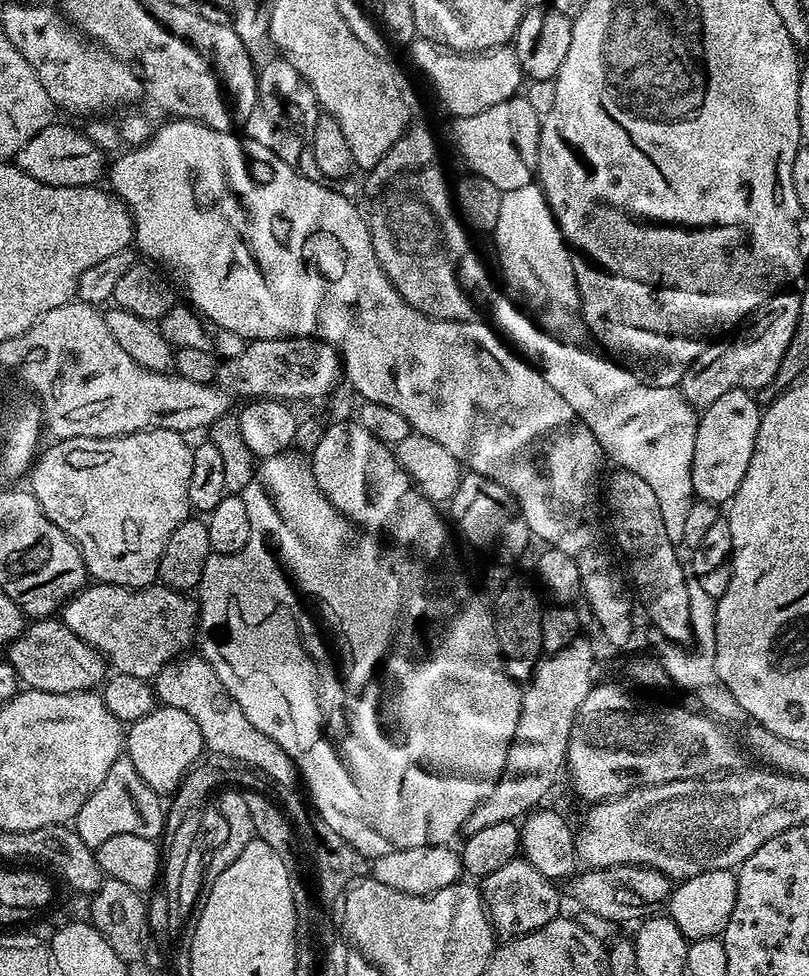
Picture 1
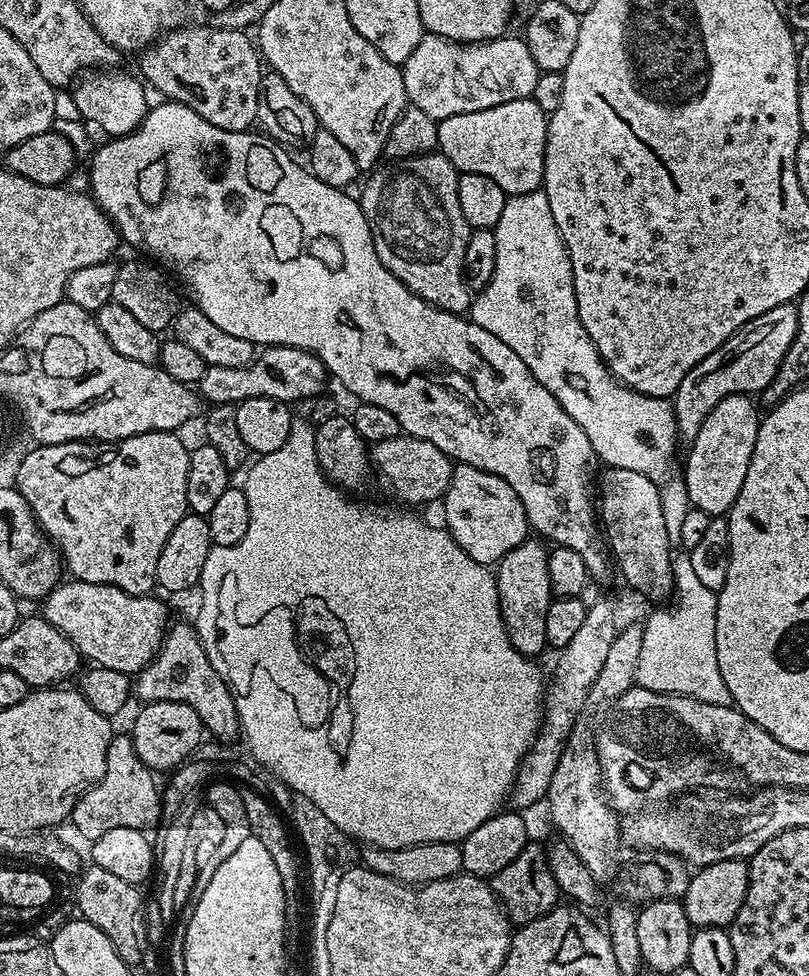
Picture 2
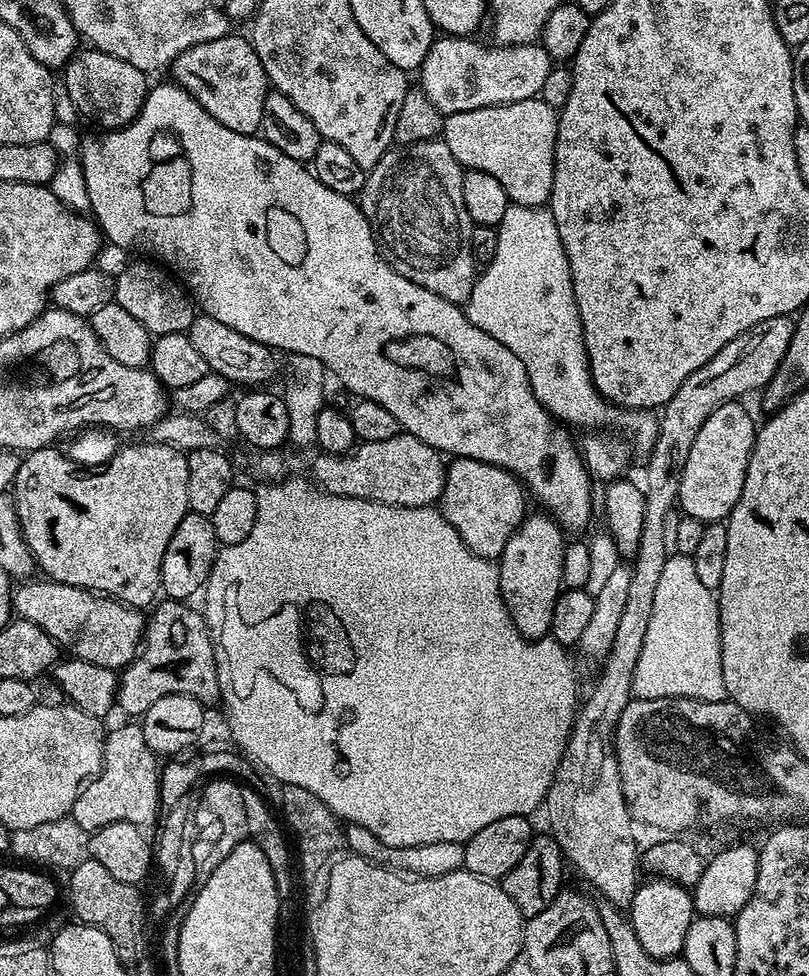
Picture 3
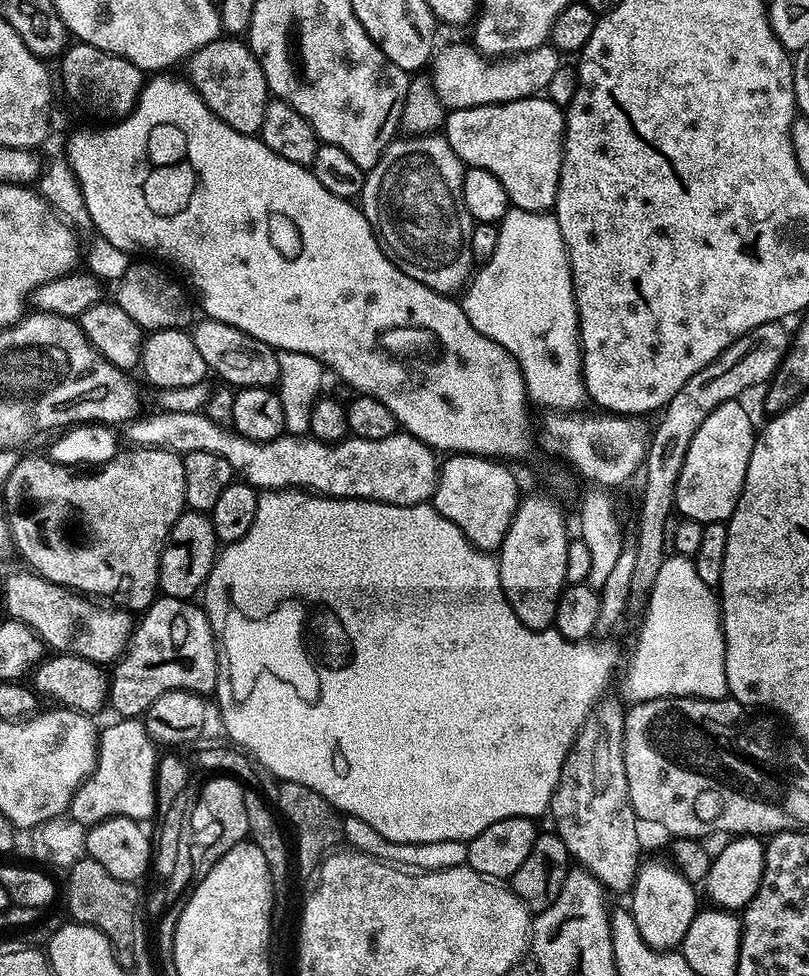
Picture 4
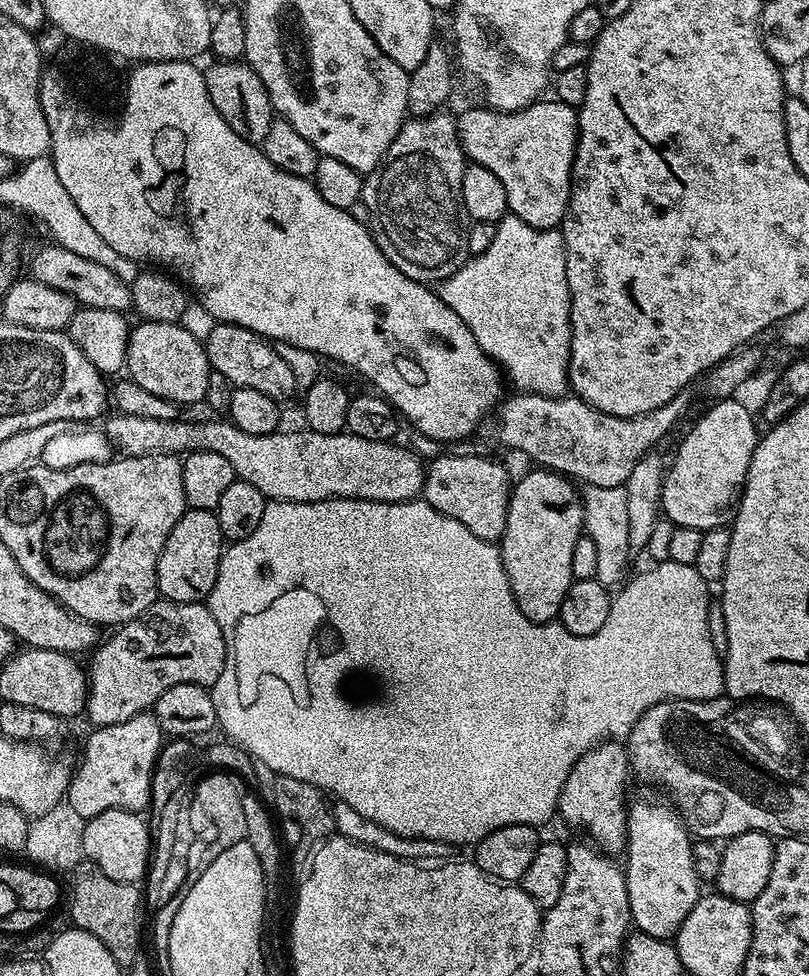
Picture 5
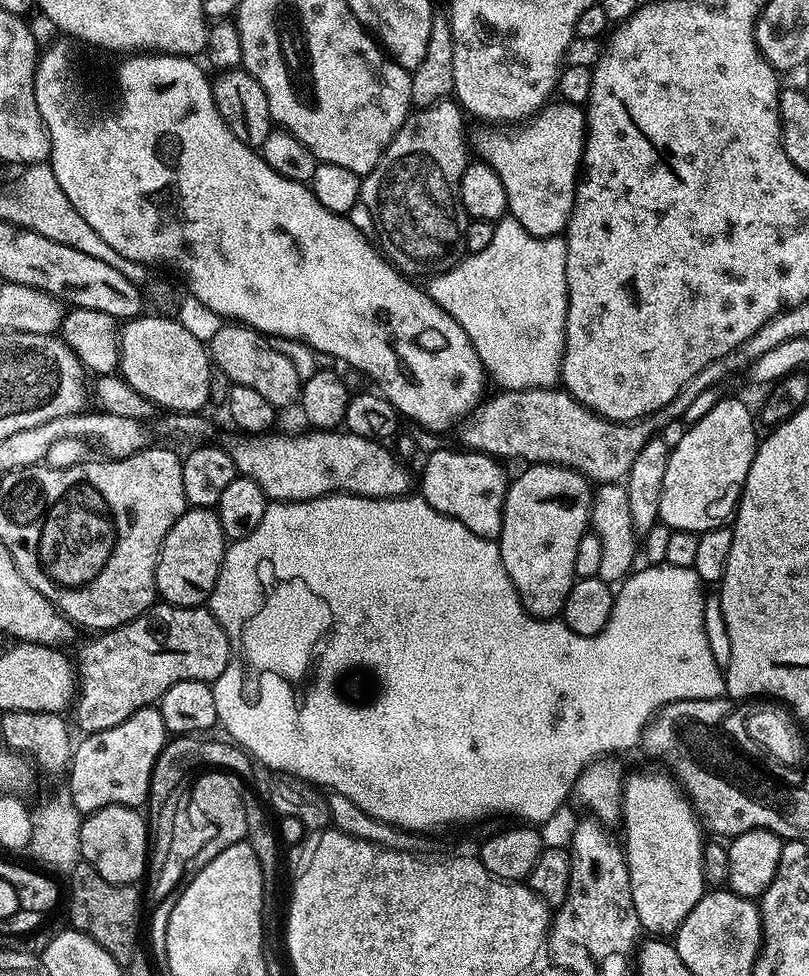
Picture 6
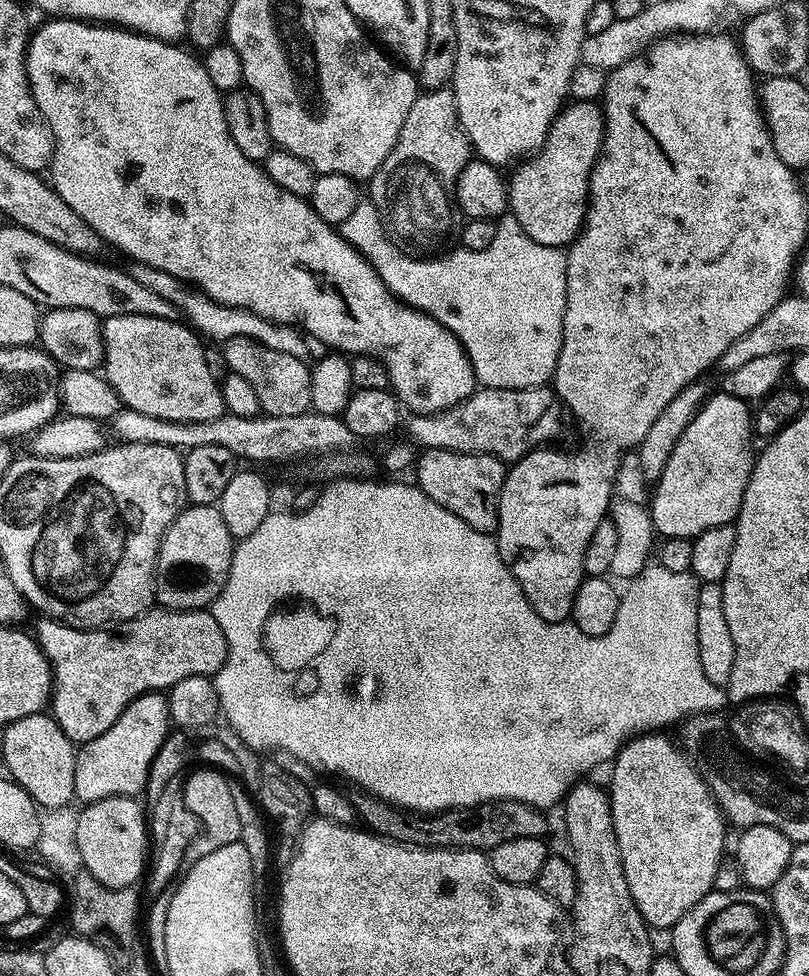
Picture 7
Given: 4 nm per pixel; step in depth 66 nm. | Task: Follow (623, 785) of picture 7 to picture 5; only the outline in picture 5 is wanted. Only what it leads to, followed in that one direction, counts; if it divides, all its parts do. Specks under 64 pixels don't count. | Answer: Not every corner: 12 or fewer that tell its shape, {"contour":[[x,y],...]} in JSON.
{"contour":[[631,801],[632,923],[675,937],[702,895],[671,803]]}

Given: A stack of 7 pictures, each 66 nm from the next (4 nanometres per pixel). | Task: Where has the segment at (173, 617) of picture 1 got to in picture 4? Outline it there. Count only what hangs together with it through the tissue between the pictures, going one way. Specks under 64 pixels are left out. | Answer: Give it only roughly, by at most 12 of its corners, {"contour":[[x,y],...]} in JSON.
{"contour":[[31,570],[4,580],[4,608],[56,654],[101,666],[124,655],[127,611]]}

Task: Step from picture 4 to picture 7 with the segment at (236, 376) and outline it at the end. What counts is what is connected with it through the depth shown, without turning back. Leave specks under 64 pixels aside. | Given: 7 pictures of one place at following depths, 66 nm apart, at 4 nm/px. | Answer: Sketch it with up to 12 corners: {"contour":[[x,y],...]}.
{"contour":[[250,337],[222,351],[263,415],[311,409],[312,369]]}

